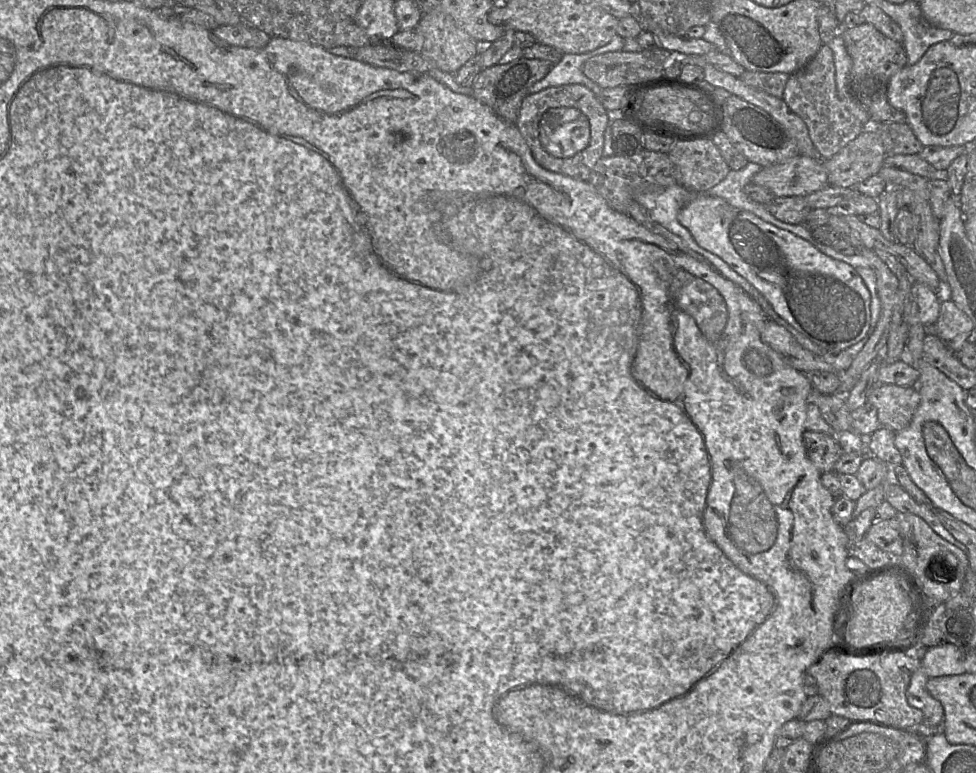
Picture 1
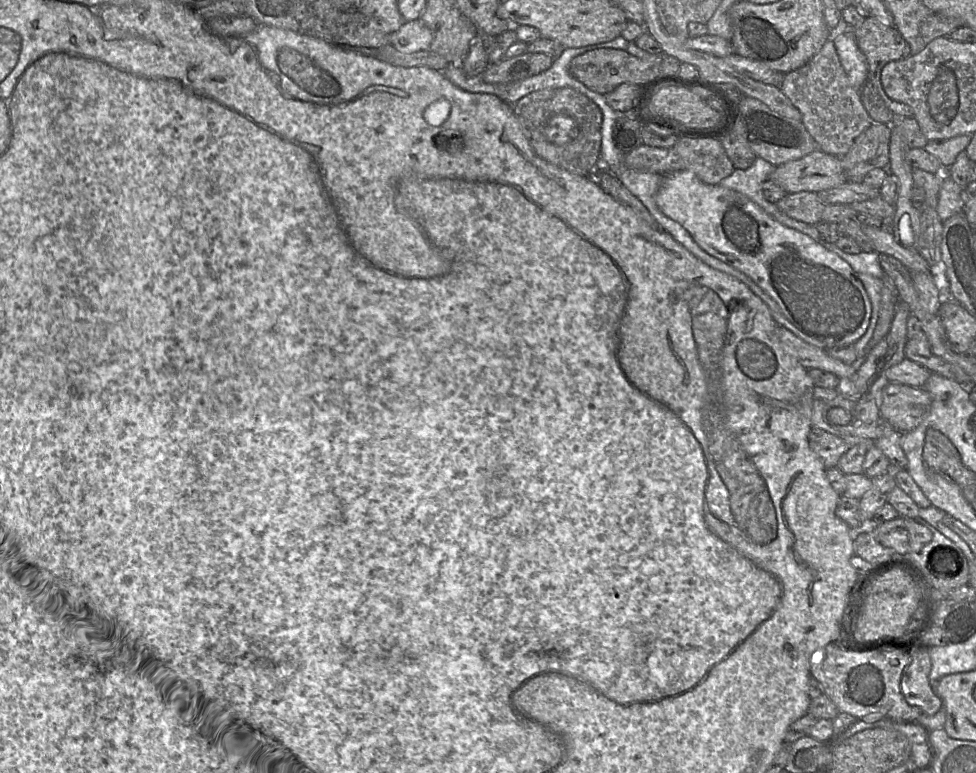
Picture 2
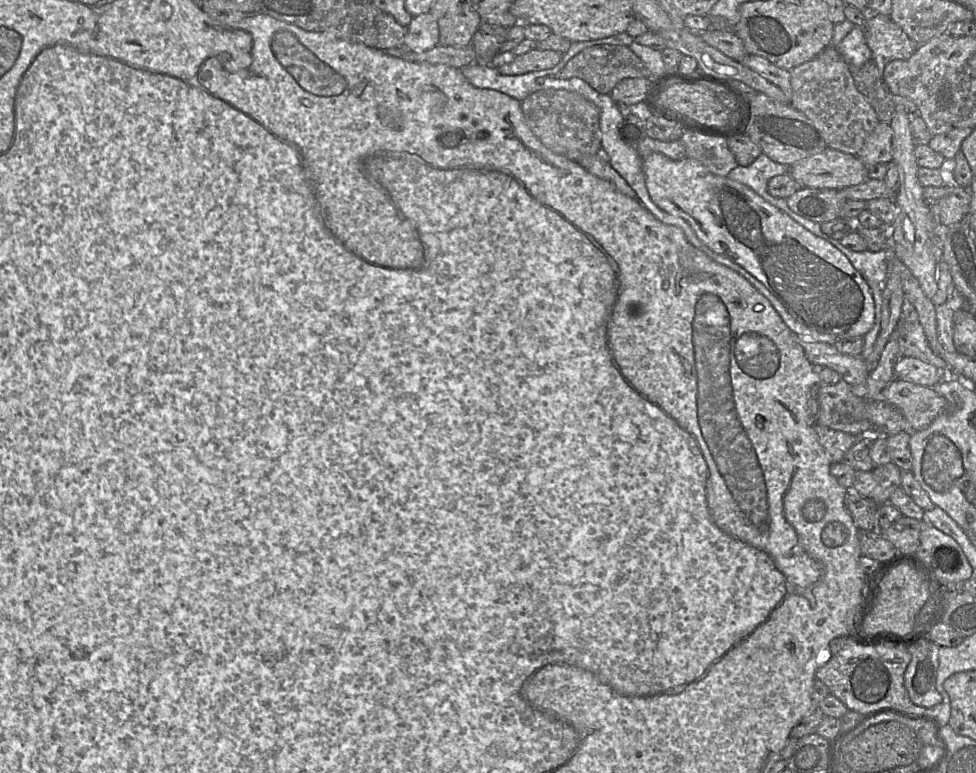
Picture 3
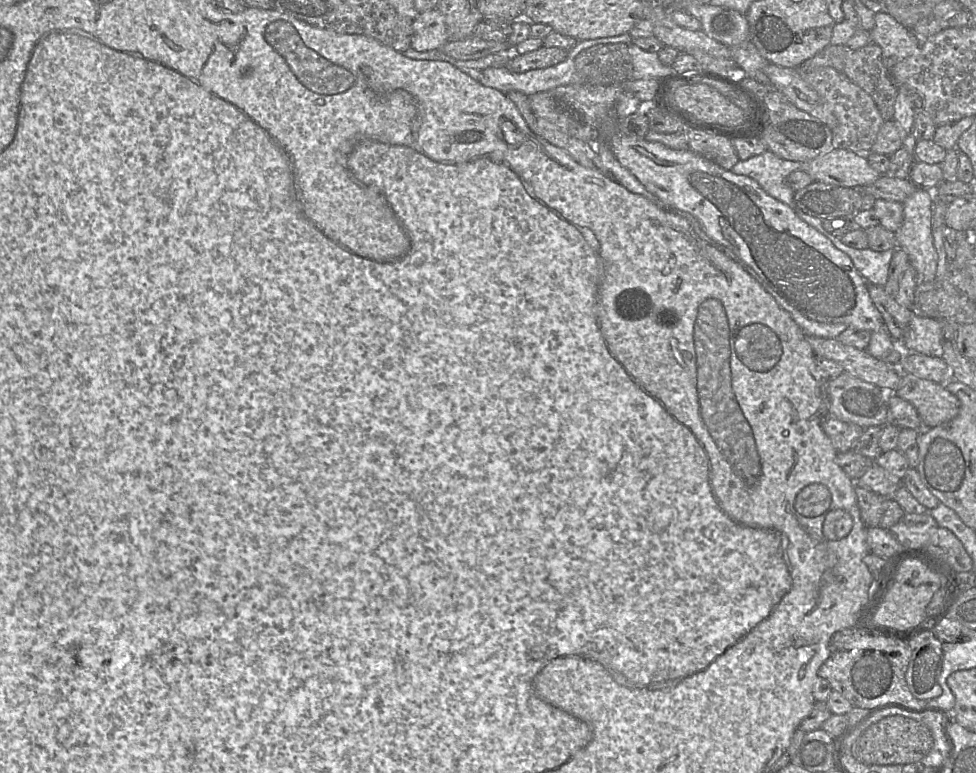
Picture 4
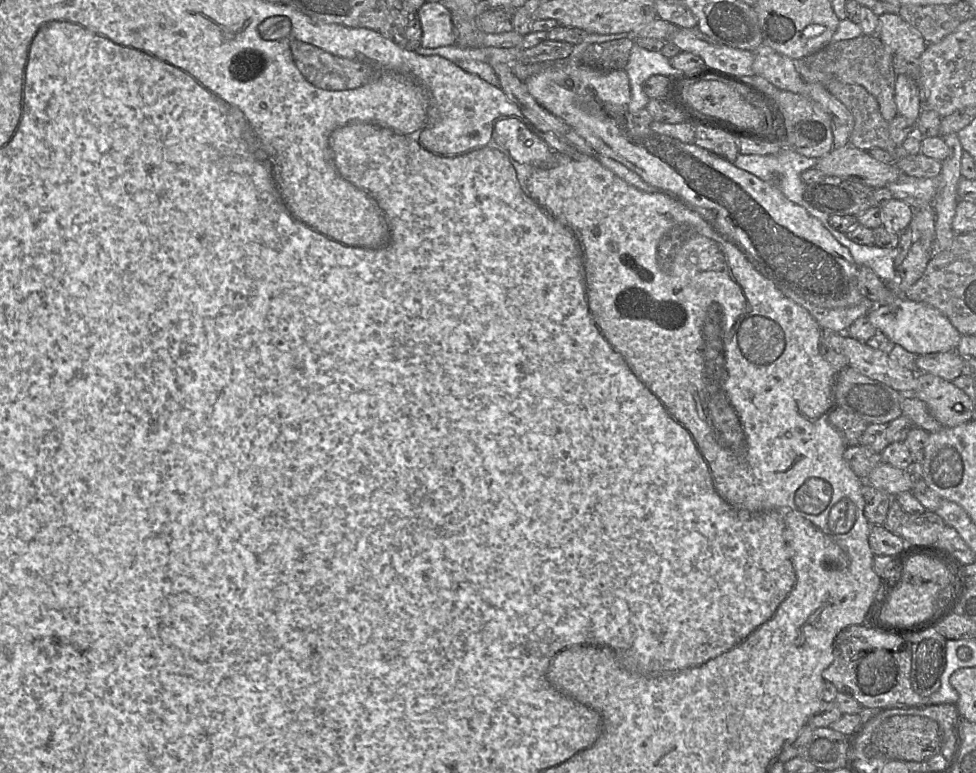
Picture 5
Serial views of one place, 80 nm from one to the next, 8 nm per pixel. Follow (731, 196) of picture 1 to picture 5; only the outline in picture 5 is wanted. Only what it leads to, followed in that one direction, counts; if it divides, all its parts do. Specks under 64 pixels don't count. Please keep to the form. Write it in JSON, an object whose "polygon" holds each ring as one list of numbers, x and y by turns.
{"polygon":[[782,145,778,153,771,155,739,153,734,165,774,185,788,200,807,209,808,206,802,199,806,185,801,179,801,174,815,167,818,160,805,157]]}

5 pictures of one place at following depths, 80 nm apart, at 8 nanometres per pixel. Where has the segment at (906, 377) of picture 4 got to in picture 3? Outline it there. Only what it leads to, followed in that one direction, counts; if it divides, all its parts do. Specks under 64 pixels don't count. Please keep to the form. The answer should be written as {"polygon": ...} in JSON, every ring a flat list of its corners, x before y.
{"polygon":[[894,378,880,398,897,407,908,422,910,431,930,425,947,407,946,399,934,387,921,386]]}

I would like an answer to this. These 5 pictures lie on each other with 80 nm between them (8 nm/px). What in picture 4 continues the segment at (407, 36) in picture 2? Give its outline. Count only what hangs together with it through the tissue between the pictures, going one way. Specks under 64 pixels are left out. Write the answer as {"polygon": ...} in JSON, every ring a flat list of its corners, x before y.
{"polygon":[[437,8,421,12,413,20,412,49,429,51,441,48,447,42,445,20]]}

